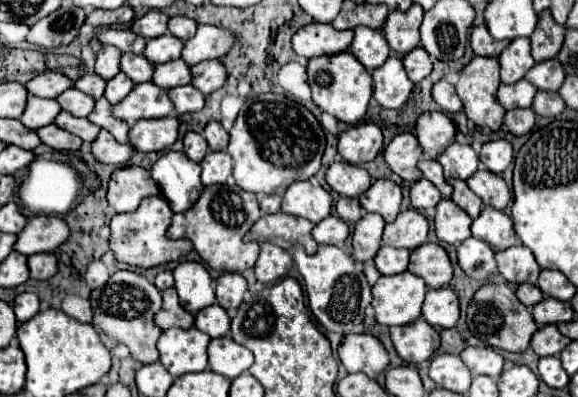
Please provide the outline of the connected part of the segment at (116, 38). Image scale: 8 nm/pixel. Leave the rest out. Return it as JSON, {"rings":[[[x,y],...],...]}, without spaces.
{"rings":[[[102,29],[98,39],[102,45],[118,47],[122,53],[142,53],[146,47],[146,39],[132,29]]]}

